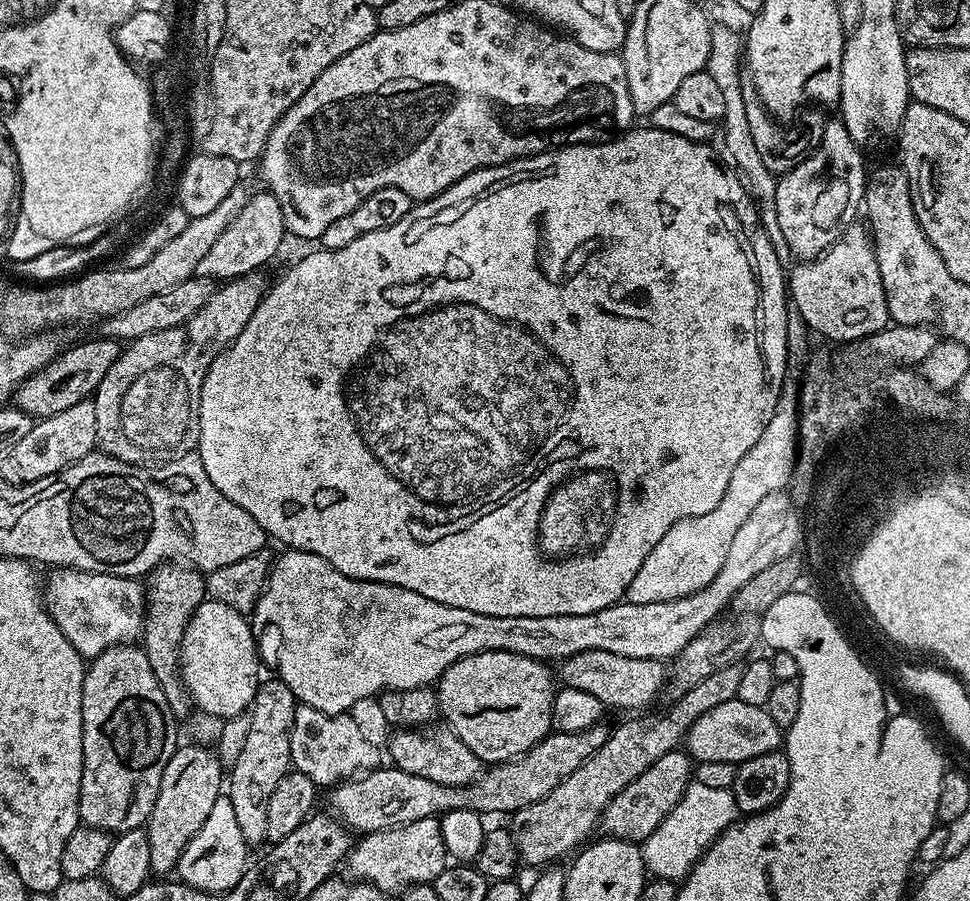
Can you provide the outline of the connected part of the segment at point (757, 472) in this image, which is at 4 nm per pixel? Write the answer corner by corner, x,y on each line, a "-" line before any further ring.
788,382
780,390
778,406
774,406
774,414
770,414
766,430
762,430
758,442
754,442
754,446
742,454
738,466
734,466
734,474
730,474
730,486
726,486
722,502
706,514
674,522
674,526
662,534
658,546
646,554
638,574
634,574
634,582
630,582
626,593
627,603
670,602
686,598
714,582
718,570
722,570
722,562
726,562
726,553
730,551
730,542
734,542
734,534
738,534
742,522
750,518
754,506
758,506
762,498
781,491
785,487
783,484
793,479
798,430
798,388
795,383

